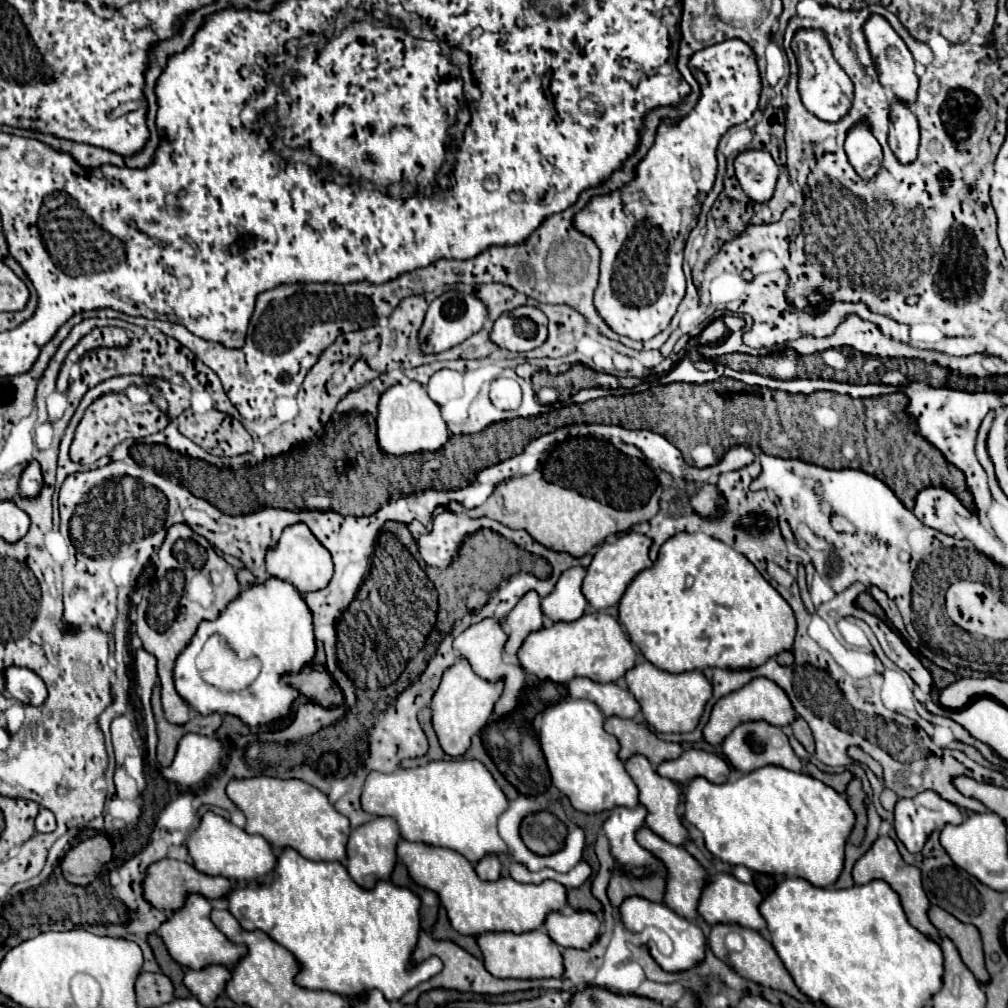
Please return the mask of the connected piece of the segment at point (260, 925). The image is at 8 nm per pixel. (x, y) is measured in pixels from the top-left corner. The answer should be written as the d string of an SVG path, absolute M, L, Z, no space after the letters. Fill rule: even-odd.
M284 848L282 854L278 856L278 864L276 864L276 874L278 878L272 880L270 886L246 886L246 888L238 888L234 890L228 900L230 900L230 912L232 916L240 922L240 926L244 930L262 930L266 932L272 940L276 940L280 946L284 946L286 950L290 950L300 966L294 982L302 988L308 988L308 990L328 990L328 992L334 992L334 994L340 994L344 998L350 998L350 1000L360 1000L364 998L370 990L380 990L384 994L384 998L388 1002L398 1002L408 990L416 988L418 984L422 984L424 980L436 976L440 970L442 970L442 964L436 960L436 958L428 958L424 962L418 962L416 968L408 970L410 964L412 964L412 950L416 948L416 942L418 942L418 932L420 932L420 900L418 896L414 896L408 888L398 888L394 886L392 882L378 882L376 888L372 890L364 890L360 888L352 878L350 874L346 872L346 868L340 864L340 862L312 862L312 860L306 860L304 856L300 856L296 850L292 848Z

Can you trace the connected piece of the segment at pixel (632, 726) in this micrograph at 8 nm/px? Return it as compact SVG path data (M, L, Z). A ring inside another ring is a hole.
M612 716L604 722L604 728L614 734L620 742L620 760L628 760L634 754L646 756L654 766L666 760L674 760L682 754L682 746L674 742L664 742L654 736L654 732L646 726L640 726L636 720L624 720Z

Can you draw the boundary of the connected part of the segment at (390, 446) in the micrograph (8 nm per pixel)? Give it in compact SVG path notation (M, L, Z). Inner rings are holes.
M414 380L408 384L396 384L382 394L376 422L380 450L392 456L404 456L414 452L436 452L444 448L444 444L450 438L446 422L440 416L438 404L430 400L424 386L420 386Z

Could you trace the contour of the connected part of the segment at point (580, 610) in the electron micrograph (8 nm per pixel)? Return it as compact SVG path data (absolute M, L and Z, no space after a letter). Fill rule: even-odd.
M574 566L566 570L550 596L542 600L542 612L552 622L574 622L586 612L586 598L582 594L582 578L586 570Z

